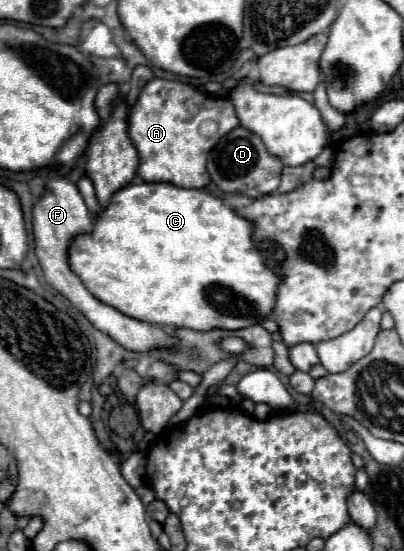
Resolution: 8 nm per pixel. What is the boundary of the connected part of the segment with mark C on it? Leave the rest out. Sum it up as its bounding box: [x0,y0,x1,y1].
[69,183,285,331]

